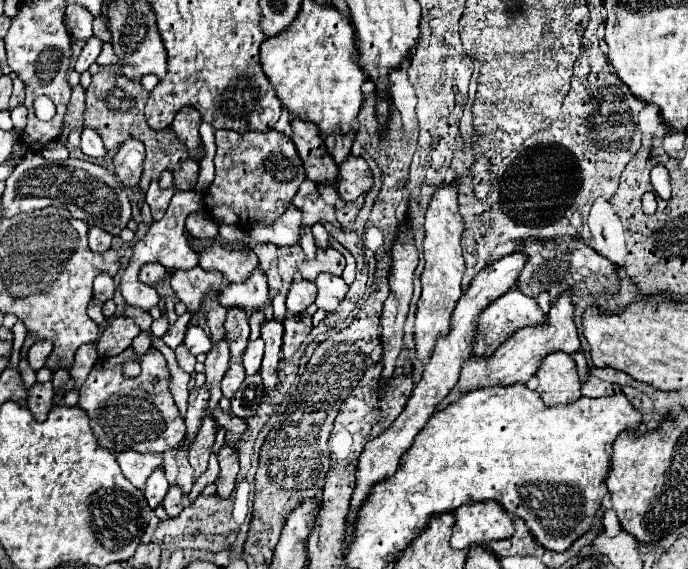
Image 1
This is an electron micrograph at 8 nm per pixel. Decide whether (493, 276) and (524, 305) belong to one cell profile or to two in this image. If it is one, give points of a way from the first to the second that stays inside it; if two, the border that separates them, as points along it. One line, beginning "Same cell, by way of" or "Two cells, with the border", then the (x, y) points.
Two cells, with the border (476, 335), (480, 313), (491, 302), (494, 302), (497, 298), (500, 298), (503, 294), (516, 287)

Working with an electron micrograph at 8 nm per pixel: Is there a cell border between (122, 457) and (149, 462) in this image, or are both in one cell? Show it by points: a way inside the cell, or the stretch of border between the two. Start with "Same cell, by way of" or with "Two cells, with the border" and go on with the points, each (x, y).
Same cell, by way of (136, 457)

